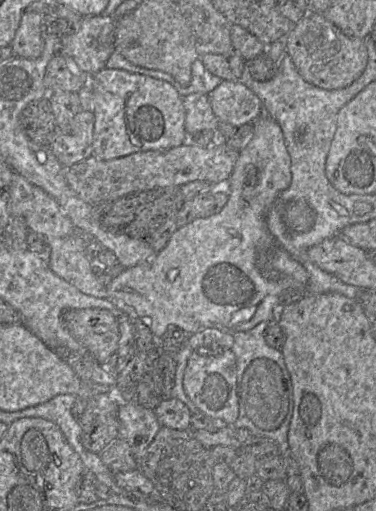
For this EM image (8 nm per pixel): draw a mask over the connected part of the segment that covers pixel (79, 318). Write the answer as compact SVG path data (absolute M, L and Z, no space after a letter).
M98 308L69 309L62 313L61 321L71 336L99 364L105 364L117 351L120 338L117 313Z

